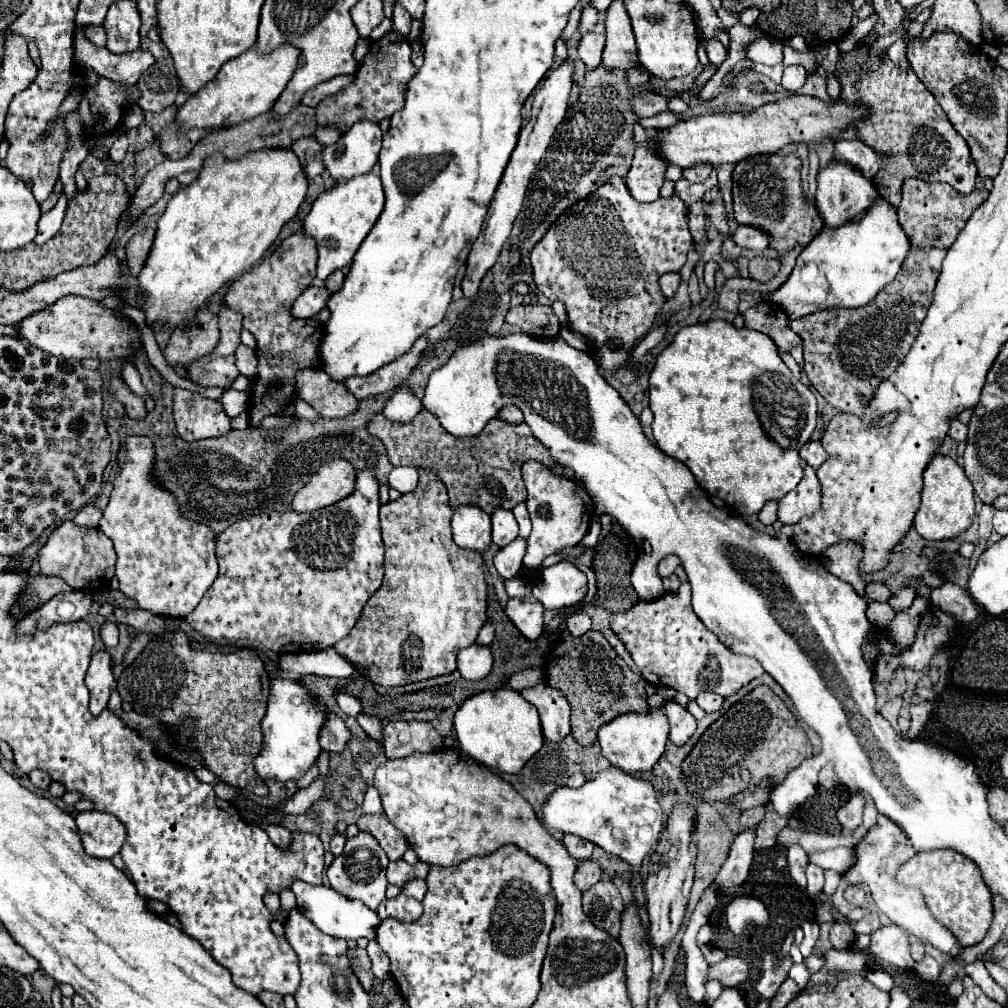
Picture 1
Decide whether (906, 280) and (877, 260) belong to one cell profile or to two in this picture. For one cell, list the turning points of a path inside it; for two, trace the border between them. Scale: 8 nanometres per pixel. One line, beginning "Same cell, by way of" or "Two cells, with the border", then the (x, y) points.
Two cells, with the border (878, 294), (896, 278), (910, 249)

